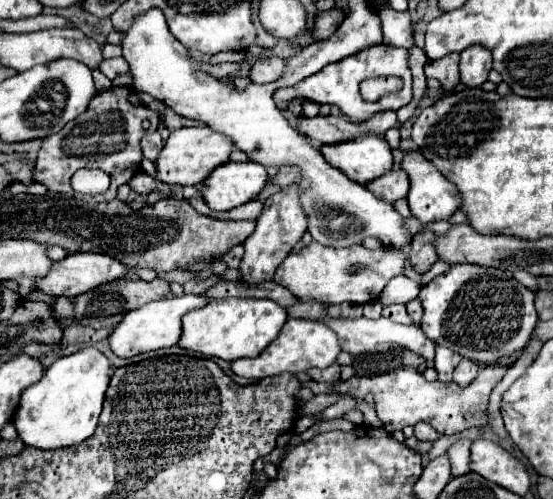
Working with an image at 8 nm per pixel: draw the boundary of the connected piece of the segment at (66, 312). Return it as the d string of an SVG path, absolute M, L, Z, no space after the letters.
M57 298L53 304L53 310L61 316L61 318L71 318L73 316L73 304L69 302L69 298Z

